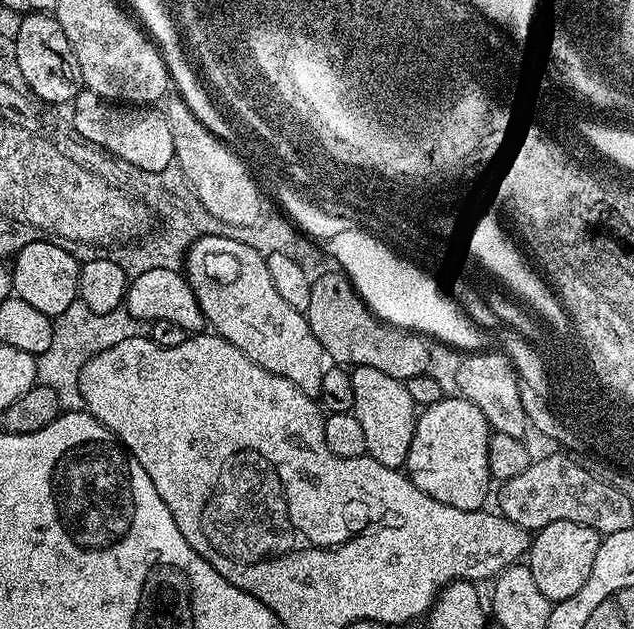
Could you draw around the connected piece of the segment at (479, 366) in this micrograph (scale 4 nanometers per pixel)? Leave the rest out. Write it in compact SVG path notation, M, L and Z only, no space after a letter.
M495 352L470 354L462 360L457 373L459 393L481 409L494 432L524 438L529 424L521 401L518 375L507 355Z

